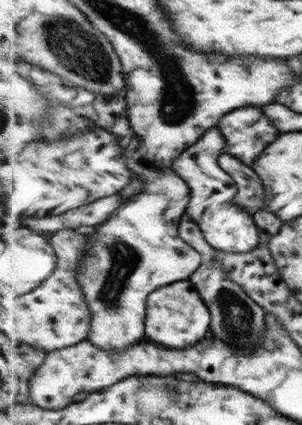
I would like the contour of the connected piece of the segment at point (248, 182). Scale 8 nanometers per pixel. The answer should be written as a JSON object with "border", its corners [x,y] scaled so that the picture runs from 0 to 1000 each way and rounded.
{"border":[[[742,358],[725,369],[725,393],[762,407],[772,426],[781,426],[788,452],[768,478],[801,482],[831,501],[871,492],[887,454],[877,454],[868,421],[831,391]]]}

